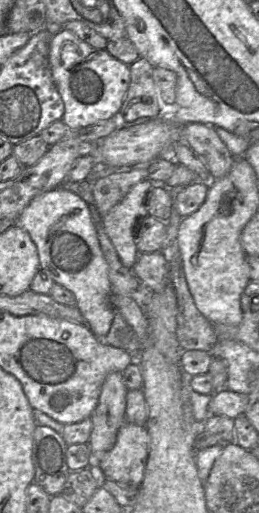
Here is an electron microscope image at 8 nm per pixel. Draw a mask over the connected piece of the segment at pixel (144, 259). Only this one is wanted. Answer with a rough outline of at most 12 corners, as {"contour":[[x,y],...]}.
{"contour":[[161,251],[140,253],[132,270],[150,292],[169,283]]}

